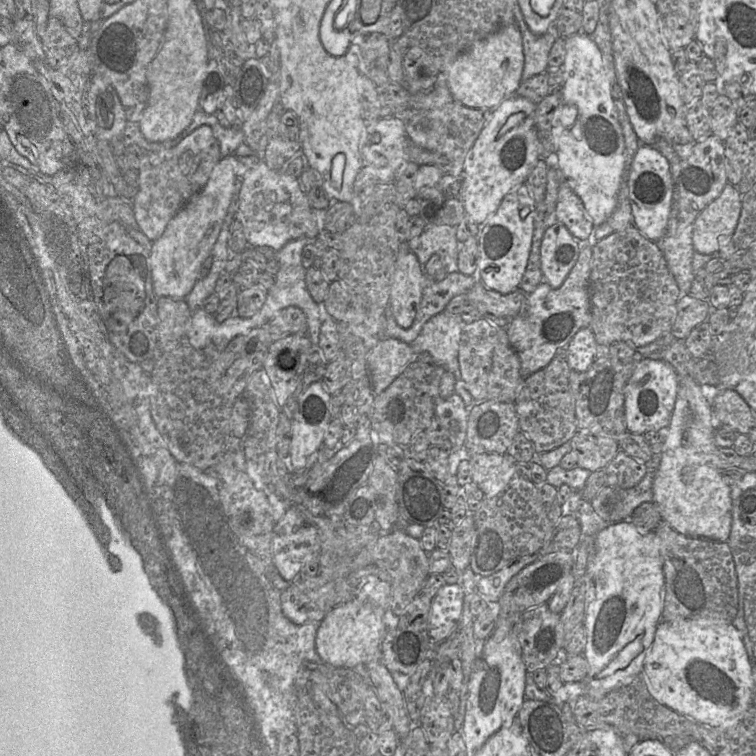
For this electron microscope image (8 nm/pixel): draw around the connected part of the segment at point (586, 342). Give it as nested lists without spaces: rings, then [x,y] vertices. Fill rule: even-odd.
[[[589,327],[581,328],[567,345],[566,362],[571,370],[585,372],[595,361],[597,343]]]

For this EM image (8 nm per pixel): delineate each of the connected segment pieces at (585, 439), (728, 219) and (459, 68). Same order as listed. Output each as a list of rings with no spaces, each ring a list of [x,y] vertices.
[[[578,430],[569,441],[577,456],[577,466],[590,472],[605,469],[620,450],[617,441]]]
[[[730,183],[708,204],[693,223],[694,250],[709,255],[725,246],[731,239],[741,212],[742,195]]]
[[[513,23],[499,27],[488,36],[473,42],[461,52],[442,74],[453,98],[462,105],[480,110],[493,110],[504,99],[517,95],[524,66],[522,35]]]

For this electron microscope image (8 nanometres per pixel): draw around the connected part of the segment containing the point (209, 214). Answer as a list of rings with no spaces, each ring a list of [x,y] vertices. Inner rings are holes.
[[[234,155],[221,158],[204,188],[187,202],[168,223],[163,234],[152,242],[149,257],[153,290],[157,297],[187,304],[186,298],[200,279],[200,268],[211,255],[233,200],[237,179],[236,162]]]

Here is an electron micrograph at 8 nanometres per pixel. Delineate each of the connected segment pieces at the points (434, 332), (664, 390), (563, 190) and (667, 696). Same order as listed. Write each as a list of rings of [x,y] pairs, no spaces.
[[[441,312],[423,325],[419,335],[410,345],[415,354],[429,353],[436,365],[444,367],[454,375],[455,393],[462,398],[467,407],[471,407],[477,401],[466,389],[458,361],[459,342],[464,324],[458,314]]]
[[[643,357],[637,360],[632,376],[624,388],[624,406],[627,430],[643,435],[647,431],[668,428],[679,389],[679,376],[663,360]]]
[[[563,181],[558,189],[555,215],[557,221],[562,223],[575,239],[586,240],[594,231],[595,226],[582,201]]]
[[[714,618],[661,621],[641,674],[650,694],[661,704],[715,729],[736,726],[751,708],[753,663],[741,633],[732,623]]]

